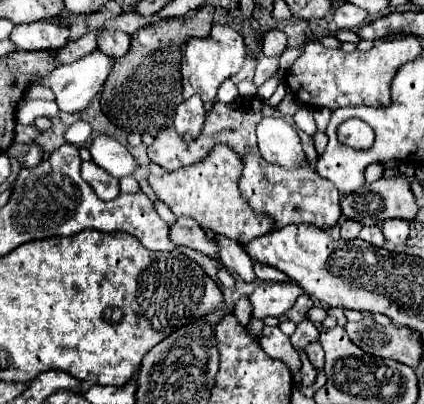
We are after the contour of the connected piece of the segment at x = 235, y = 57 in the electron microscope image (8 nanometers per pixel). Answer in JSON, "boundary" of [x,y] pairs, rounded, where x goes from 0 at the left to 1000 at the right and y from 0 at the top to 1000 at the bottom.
{"boundary":[[[500,62],[500,77],[491,92],[469,97],[448,94],[439,104],[432,124],[432,151],[427,151],[427,186],[434,248],[453,235],[472,235],[476,250],[505,250],[514,215],[524,210],[528,196],[538,196],[542,186],[552,186],[580,141],[580,116],[575,116],[575,97],[571,87],[542,67],[542,62]]]}

